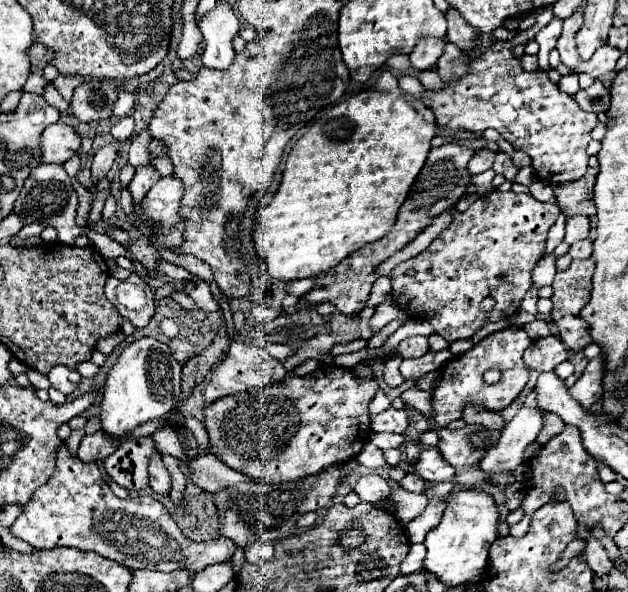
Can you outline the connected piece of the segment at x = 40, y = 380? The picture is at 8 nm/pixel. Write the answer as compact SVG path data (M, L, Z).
M33 367L27 369L27 379L31 381L31 385L33 385L35 389L49 389L49 387L51 387L47 375L41 375L41 371L33 371Z

